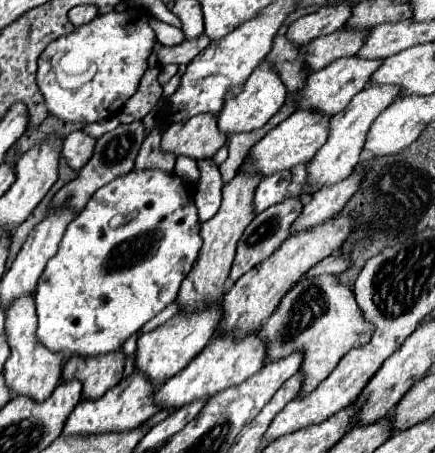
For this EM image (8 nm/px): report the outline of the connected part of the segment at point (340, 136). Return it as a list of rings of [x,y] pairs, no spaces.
[[[369,84],[365,90],[361,90],[341,112],[337,112],[331,118],[331,130],[327,142],[317,150],[313,160],[309,162],[309,182],[319,184],[319,186],[331,186],[343,178],[347,178],[353,168],[359,162],[359,154],[363,150],[363,144],[367,140],[369,126],[373,120],[389,106],[395,102],[395,98],[401,94],[397,86],[391,84]]]

